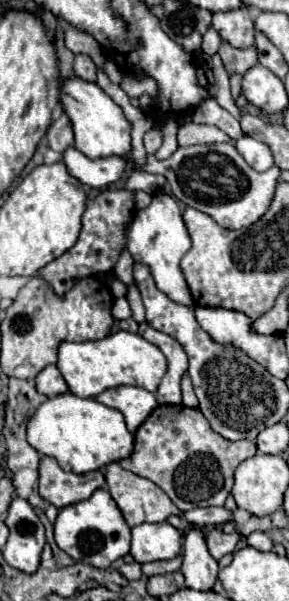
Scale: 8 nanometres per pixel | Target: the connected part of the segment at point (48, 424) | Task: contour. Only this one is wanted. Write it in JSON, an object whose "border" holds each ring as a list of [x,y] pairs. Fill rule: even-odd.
{"border":[[[72,393],[46,399],[28,419],[26,435],[28,443],[40,455],[54,457],[64,471],[72,473],[98,471],[112,461],[124,459],[124,455],[132,451],[132,433],[126,429],[120,411],[96,399],[82,399]]]}

